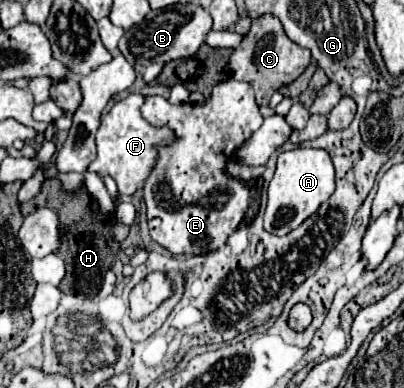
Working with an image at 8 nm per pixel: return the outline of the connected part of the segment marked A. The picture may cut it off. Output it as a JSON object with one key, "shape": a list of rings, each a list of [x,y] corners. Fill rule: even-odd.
{"shape":[[[294,148],[278,156],[274,178],[268,186],[268,204],[264,214],[264,230],[276,236],[284,236],[298,228],[308,216],[312,216],[322,202],[334,192],[334,166],[326,150]]]}

